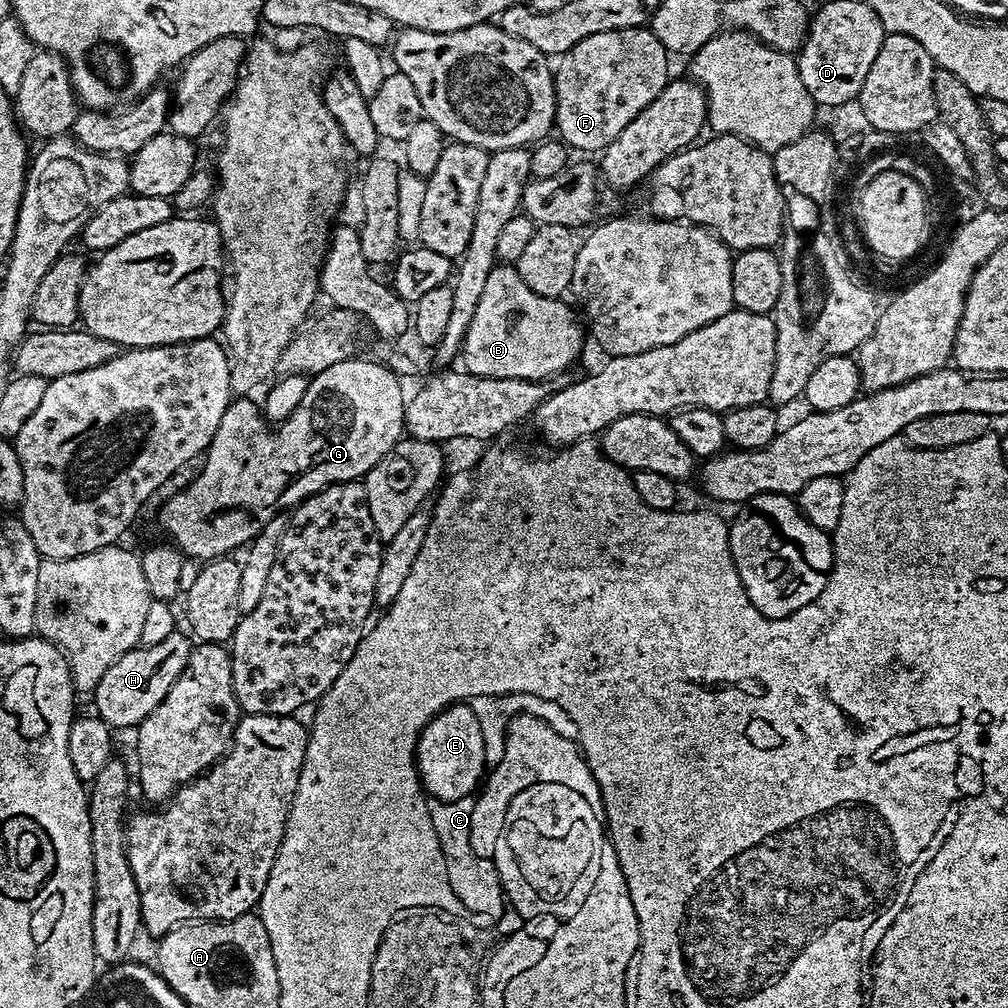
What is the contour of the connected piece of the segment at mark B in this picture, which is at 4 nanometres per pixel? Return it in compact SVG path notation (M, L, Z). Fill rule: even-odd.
M497 263L482 290L470 328L464 335L461 361L465 371L482 378L547 381L579 356L584 336L573 310L559 297L534 294L515 265Z

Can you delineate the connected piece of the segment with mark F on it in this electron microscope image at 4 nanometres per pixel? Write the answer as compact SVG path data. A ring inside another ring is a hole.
M647 27L623 28L617 32L599 32L590 38L582 38L578 46L571 48L559 57L554 68L556 81L556 123L555 131L559 139L569 149L581 148L584 152L599 153L608 144L618 138L618 134L629 126L630 122L646 110L659 92L669 84L668 60L670 54L658 42L658 38Z

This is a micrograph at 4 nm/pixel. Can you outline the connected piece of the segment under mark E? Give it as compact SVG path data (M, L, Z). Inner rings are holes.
M468 702L449 704L443 712L433 716L431 722L420 732L416 742L416 773L422 777L436 796L452 799L468 791L474 776L470 776L472 762L478 762L478 744L486 744L486 734L480 729L481 717Z

